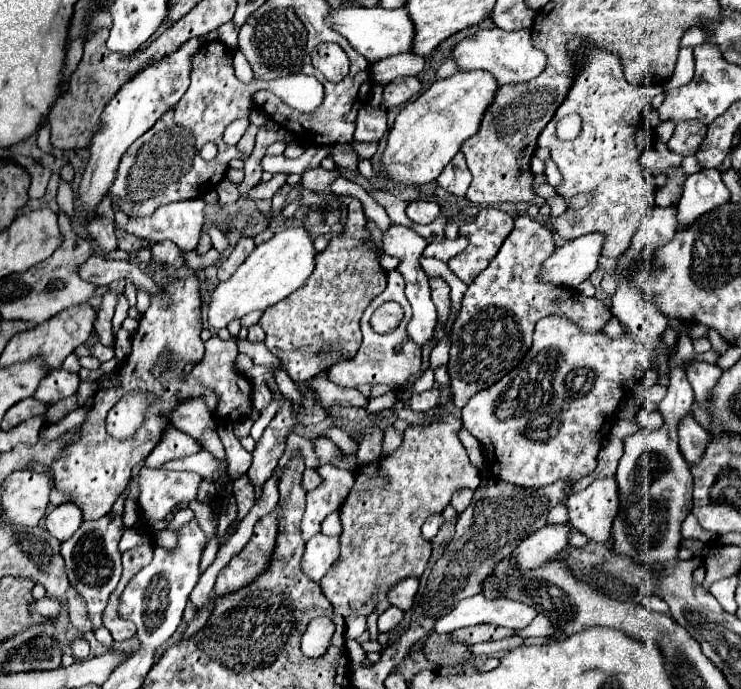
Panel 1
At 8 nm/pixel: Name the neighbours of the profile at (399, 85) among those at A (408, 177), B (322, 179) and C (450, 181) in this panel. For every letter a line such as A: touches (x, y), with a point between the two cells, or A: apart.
A: touches (410, 100)
B: apart
C: apart

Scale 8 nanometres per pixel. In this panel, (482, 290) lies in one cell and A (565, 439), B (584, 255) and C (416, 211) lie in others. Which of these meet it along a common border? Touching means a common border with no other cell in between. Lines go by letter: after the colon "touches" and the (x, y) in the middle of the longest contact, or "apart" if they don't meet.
A: touches (531, 345)
B: touches (549, 283)
C: apart

